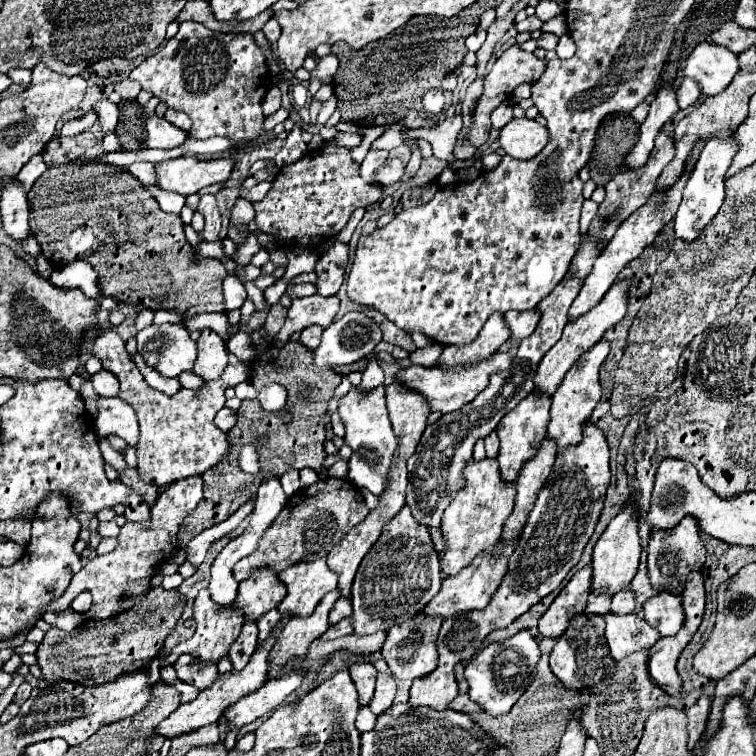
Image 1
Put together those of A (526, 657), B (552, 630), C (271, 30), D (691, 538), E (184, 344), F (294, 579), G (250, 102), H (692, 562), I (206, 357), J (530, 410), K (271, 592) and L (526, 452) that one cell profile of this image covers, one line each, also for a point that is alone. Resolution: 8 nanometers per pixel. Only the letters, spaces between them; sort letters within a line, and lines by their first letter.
A
B
C
D H
E
F
G
I
J L
K

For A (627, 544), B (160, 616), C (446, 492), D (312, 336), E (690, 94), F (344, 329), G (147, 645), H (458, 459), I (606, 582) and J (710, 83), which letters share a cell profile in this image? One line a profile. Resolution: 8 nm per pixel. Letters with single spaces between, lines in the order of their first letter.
A I
B G
C H
D
E
F
J

